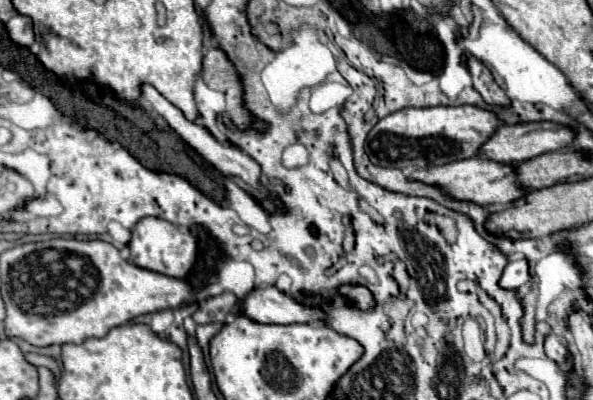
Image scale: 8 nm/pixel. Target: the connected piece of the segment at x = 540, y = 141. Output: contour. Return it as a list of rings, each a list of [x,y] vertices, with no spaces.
[[[554,122],[498,126],[498,130],[494,132],[494,138],[490,138],[490,142],[486,142],[486,146],[482,146],[482,150],[478,150],[478,156],[484,156],[484,158],[500,162],[500,164],[516,164],[516,162],[530,160],[530,158],[546,154],[546,152],[562,150],[572,142],[572,138],[574,138],[572,128],[566,128],[566,126],[560,126]]]

